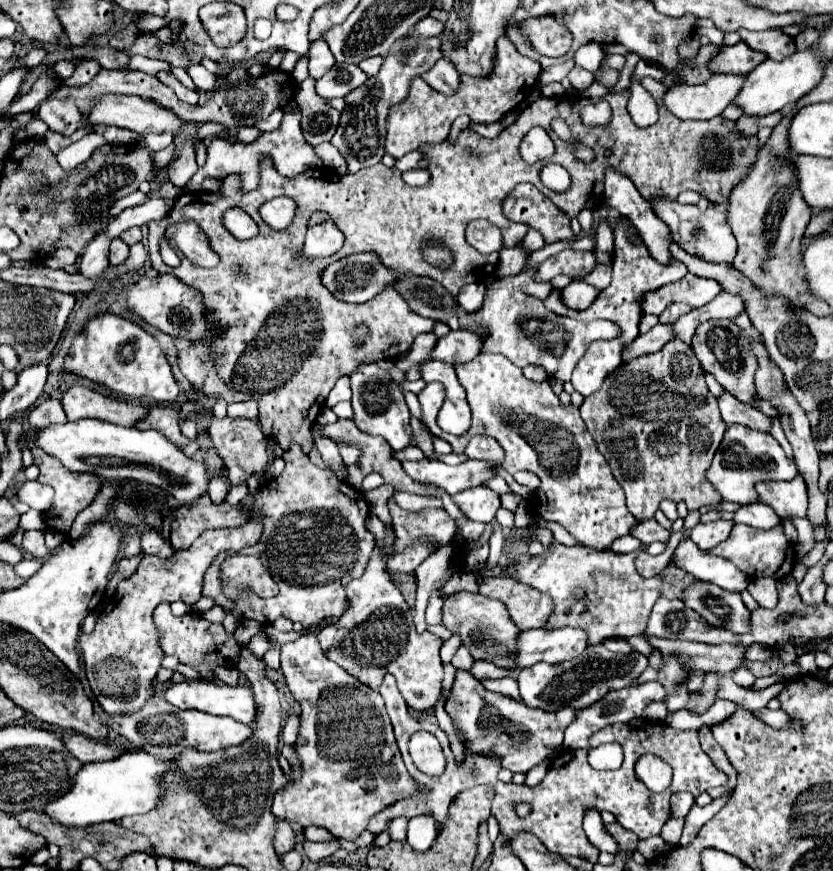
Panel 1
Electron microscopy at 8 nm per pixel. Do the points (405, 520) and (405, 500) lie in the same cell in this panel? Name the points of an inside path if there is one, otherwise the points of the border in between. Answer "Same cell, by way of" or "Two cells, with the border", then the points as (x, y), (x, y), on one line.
Two cells, with the border (390, 500), (393, 500), (398, 506), (401, 506), (404, 510), (412, 512), (419, 512), (426, 508), (442, 508)

